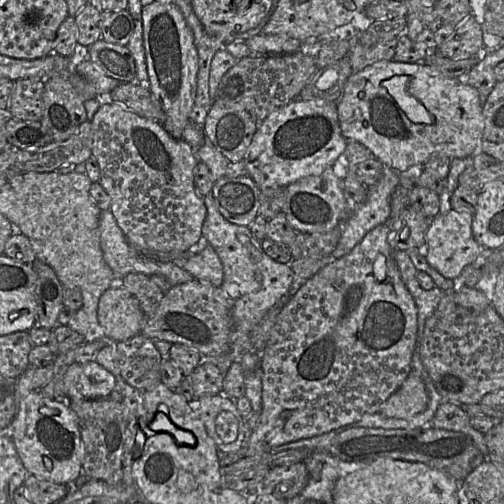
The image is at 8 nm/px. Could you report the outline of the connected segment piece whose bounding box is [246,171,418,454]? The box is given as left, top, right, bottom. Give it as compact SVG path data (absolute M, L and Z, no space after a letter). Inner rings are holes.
M416 171L407 175L404 175L401 184L392 194L388 220L370 230L350 253L327 264L316 275L307 279L278 313L267 344L261 352L262 408L259 423L249 435L246 443L246 447L251 450L252 454L265 454L279 445L322 435L357 422L365 415L378 412L381 405L401 387L410 374L412 356L417 348L418 310L413 297L402 281L394 259L394 250L388 242L388 235L393 229L394 223L402 211L409 206L409 193L412 186L415 185Z

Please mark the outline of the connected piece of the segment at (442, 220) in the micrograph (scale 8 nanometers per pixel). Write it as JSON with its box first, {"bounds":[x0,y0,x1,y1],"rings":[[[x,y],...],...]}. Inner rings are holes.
{"bounds":[425,209,483,279],"rings":[[[451,209],[430,220],[425,236],[426,260],[431,267],[448,279],[456,279],[479,255],[483,247],[476,241],[472,231],[474,214]]]}

